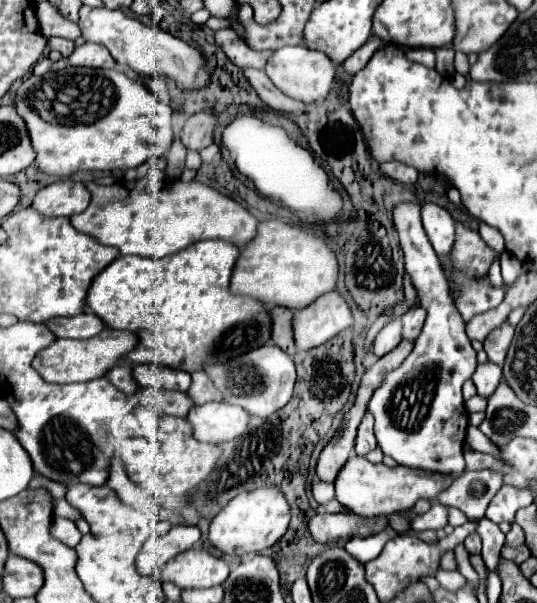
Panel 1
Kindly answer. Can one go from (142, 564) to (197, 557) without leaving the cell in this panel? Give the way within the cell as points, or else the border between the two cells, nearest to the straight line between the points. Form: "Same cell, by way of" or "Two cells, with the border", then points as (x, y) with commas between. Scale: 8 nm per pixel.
Two cells, with the border (159, 579), (164, 566), (172, 558), (175, 558), (180, 552), (193, 548), (200, 542)

